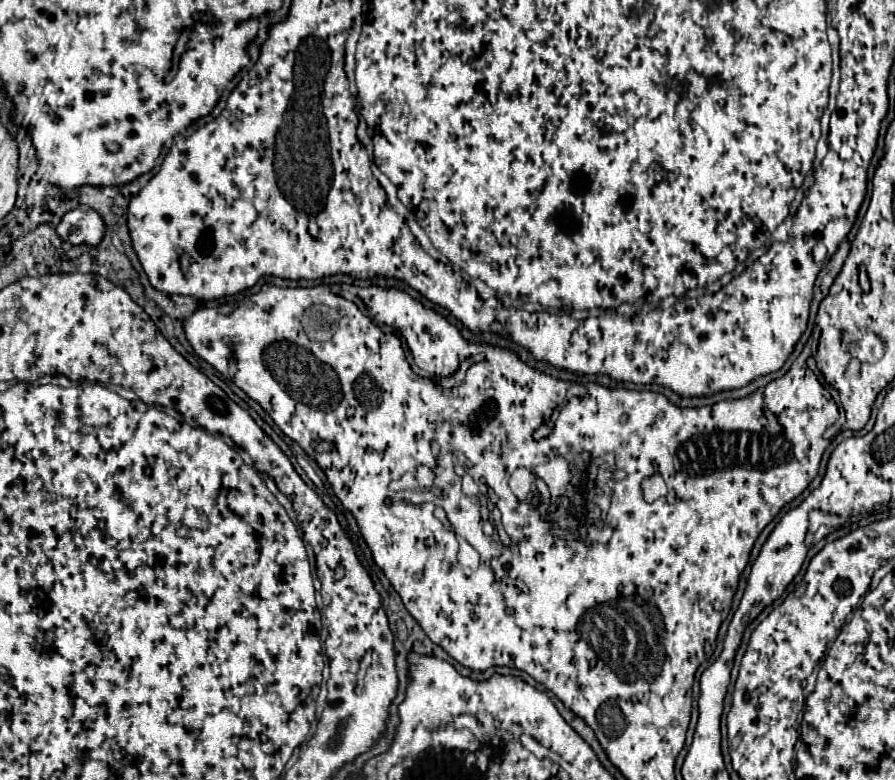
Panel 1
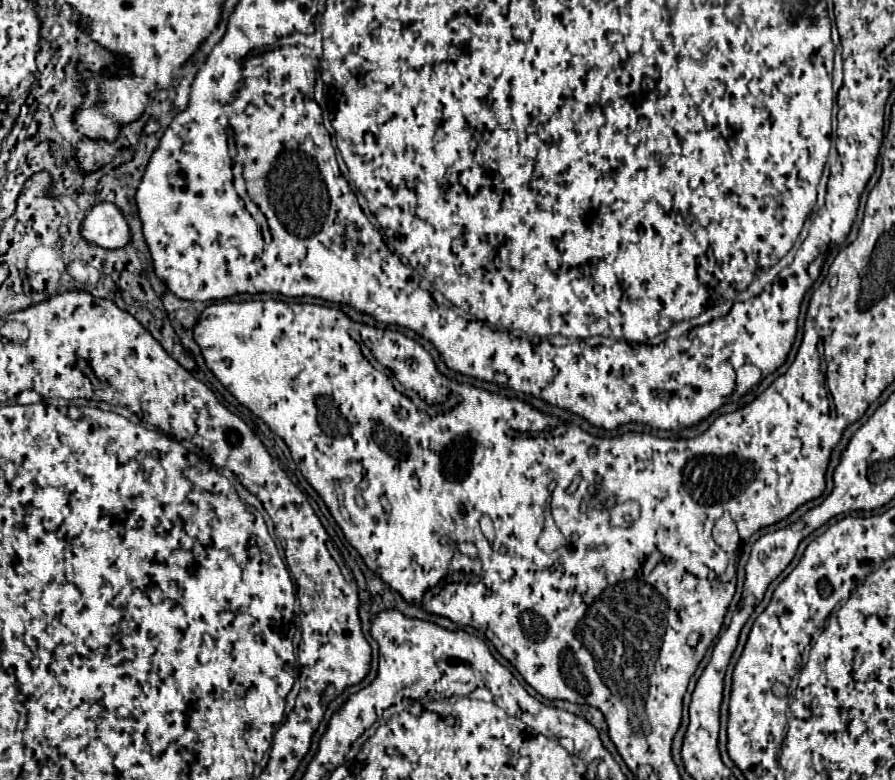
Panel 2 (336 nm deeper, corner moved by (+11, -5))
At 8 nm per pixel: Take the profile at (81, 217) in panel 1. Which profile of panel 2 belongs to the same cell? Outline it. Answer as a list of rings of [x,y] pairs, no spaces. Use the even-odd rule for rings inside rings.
[[[100,202],[90,208],[82,222],[82,238],[88,244],[96,244],[106,250],[122,248],[130,242],[130,230],[116,206],[110,202]]]

